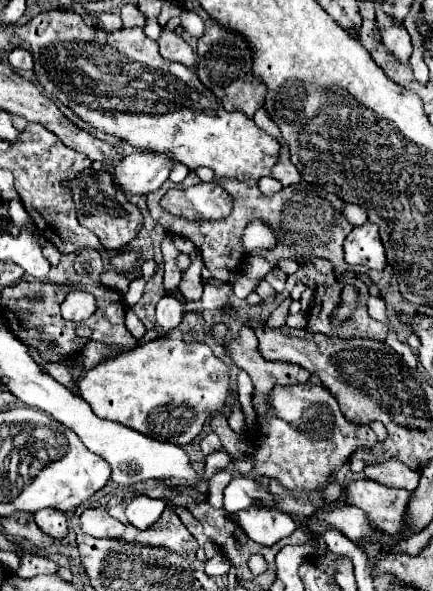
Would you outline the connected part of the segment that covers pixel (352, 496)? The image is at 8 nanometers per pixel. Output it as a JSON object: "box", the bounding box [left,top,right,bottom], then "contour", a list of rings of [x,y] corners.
{"box":[344,480,410,534],"contour":[[[370,480],[350,482],[344,488],[344,504],[352,504],[368,516],[372,528],[380,528],[382,532],[394,534],[404,528],[406,506],[410,500],[410,492],[388,488]]]}

